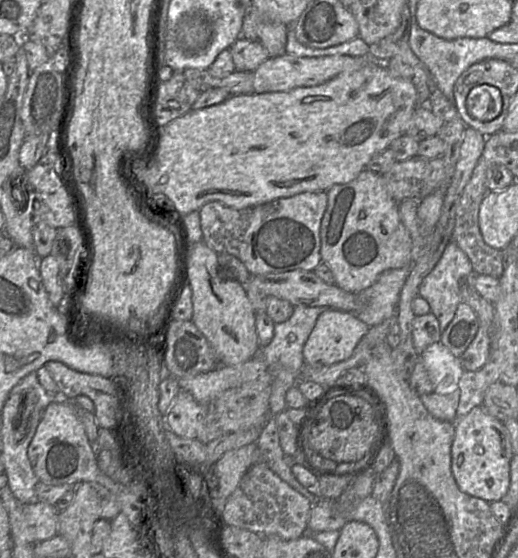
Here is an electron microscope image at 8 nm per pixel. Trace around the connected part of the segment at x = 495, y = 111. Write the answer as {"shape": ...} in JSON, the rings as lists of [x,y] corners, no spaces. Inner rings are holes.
{"shape":[[[489,85],[473,88],[466,98],[469,114],[480,121],[490,121],[501,113],[502,97],[500,91]]]}

